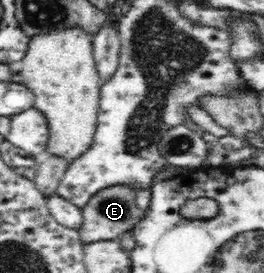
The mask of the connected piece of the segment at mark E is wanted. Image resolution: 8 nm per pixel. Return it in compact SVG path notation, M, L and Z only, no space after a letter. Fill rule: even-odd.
M129 183L116 184L98 190L90 202L81 208L83 214L83 224L78 228L82 243L92 244L100 241L118 240L122 234L132 230L138 221L145 217L146 211L136 206L136 193L139 188L131 186Z

